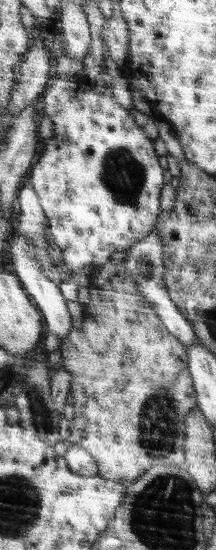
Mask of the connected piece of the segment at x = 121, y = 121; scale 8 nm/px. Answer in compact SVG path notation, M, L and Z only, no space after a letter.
M53 71L50 75L49 84L45 87L44 93L41 95L43 106L42 113L47 115L53 122L53 136L45 142L45 149L41 153L41 158L33 166L30 171L30 181L33 189L38 195L41 207L43 208L44 214L47 217L48 226L53 236L55 245L62 249L62 256L64 259L64 268L69 269L73 273L81 272L85 265L95 264L100 267L104 263L110 261L111 255L116 251L127 250L131 246L135 246L140 239L147 238L149 233L153 230L153 225L157 221L157 215L162 213L159 207L159 195L163 195L161 187L164 187L165 181L163 181L163 169L159 167L159 161L157 161L157 152L155 150L155 143L140 127L139 124L133 119L131 113L127 113L123 107L117 105L117 101L111 97L111 89L105 87L104 91L97 91L95 89L85 89L85 85L81 87L81 83L77 81L69 81L71 77L67 75L59 75Z

